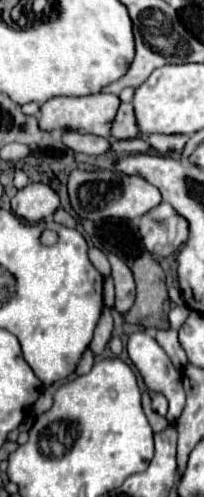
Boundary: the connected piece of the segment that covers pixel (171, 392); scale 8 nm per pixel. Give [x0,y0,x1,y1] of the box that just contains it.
[127,332,185,424]

